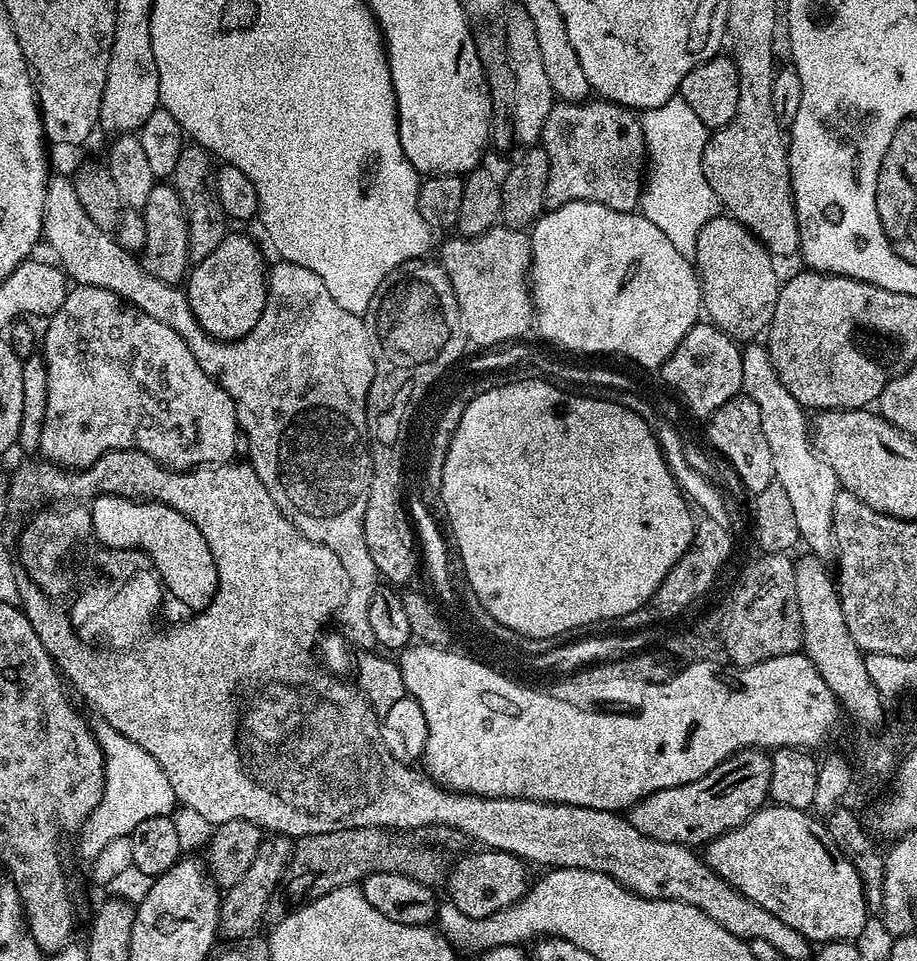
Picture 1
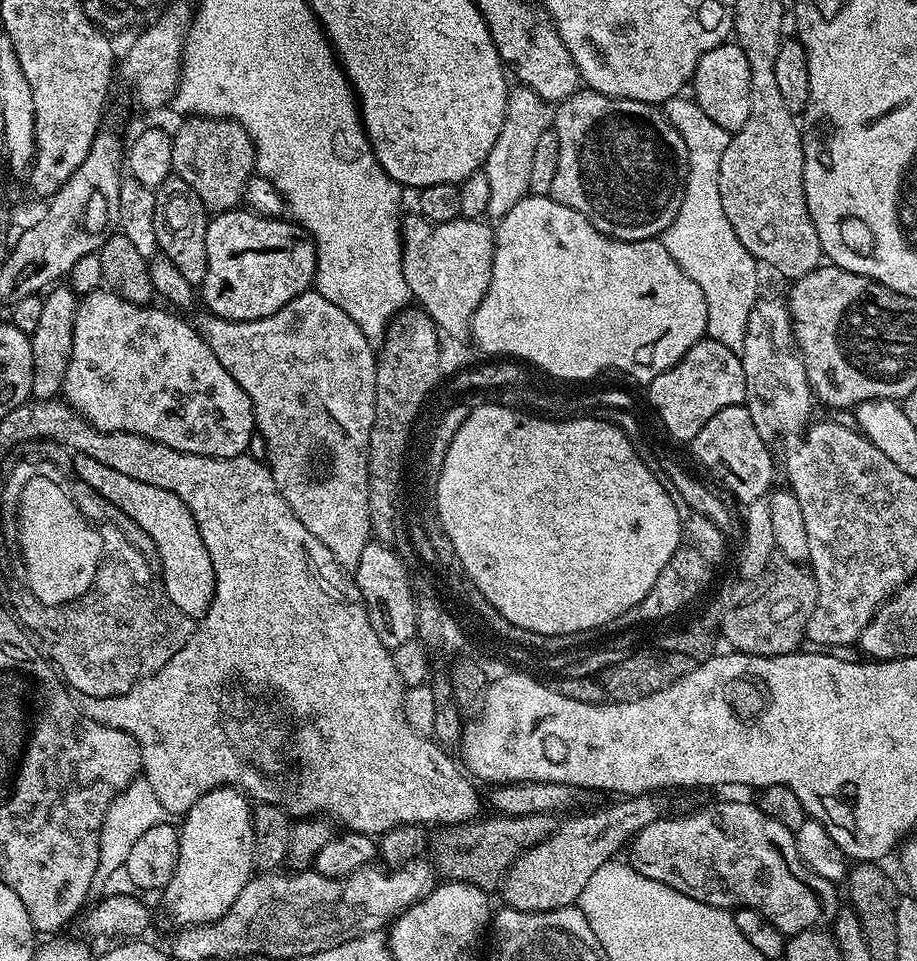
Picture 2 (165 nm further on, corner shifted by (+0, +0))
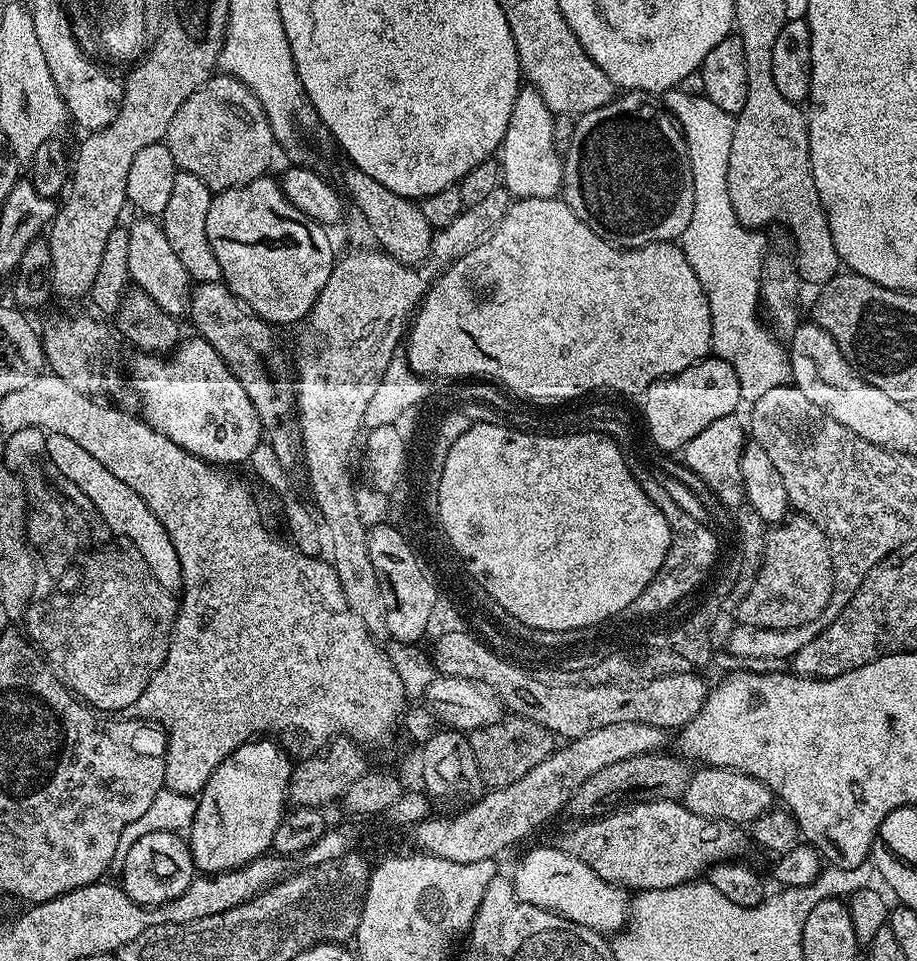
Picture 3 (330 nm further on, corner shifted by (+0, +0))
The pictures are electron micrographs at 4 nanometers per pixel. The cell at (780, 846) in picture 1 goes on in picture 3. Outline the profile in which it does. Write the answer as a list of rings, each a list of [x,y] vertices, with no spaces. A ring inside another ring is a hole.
[[[675,800],[636,802],[631,806],[621,807],[601,820],[585,820],[573,825],[573,828],[566,829],[554,840],[555,847],[578,858],[578,862],[586,862],[586,866],[590,866],[590,870],[594,870],[598,878],[636,892],[666,890],[670,886],[699,881],[709,868],[722,864],[725,860],[743,857],[743,852],[750,847],[749,837],[743,827],[728,824],[725,820],[707,820],[698,814],[687,812],[683,803]]]

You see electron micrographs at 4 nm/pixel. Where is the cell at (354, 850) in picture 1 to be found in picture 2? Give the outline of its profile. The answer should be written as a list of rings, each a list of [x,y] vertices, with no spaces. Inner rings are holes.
[[[549,813],[530,814],[529,816],[501,816],[499,814],[489,815],[489,820],[485,818],[477,819],[475,822],[466,824],[454,824],[444,826],[439,829],[437,836],[433,835],[430,840],[430,855],[432,863],[439,875],[445,881],[457,880],[463,884],[473,884],[485,890],[499,889],[504,883],[504,876],[512,868],[512,863],[518,859],[526,850],[538,846],[548,836],[556,831],[558,824]]]

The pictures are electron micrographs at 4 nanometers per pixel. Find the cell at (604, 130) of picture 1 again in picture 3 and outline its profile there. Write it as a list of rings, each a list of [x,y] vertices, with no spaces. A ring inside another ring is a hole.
[[[625,91],[617,95],[606,106],[598,106],[598,110],[584,112],[575,121],[572,128],[572,137],[568,140],[568,152],[563,153],[564,162],[564,187],[562,189],[562,199],[564,203],[594,230],[602,239],[615,244],[617,248],[641,248],[647,244],[663,244],[665,242],[679,241],[680,236],[690,226],[690,214],[694,214],[694,182],[690,174],[690,162],[688,161],[688,151],[683,134],[680,133],[680,126],[672,119],[667,108],[651,92],[630,92]]]

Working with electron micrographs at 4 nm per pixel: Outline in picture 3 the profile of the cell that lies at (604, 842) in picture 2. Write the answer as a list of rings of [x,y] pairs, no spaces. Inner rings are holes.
[[[700,766],[693,771],[690,782],[686,782],[682,803],[687,812],[707,820],[725,820],[728,824],[751,826],[759,816],[774,808],[774,797],[767,784],[750,774],[733,768]]]

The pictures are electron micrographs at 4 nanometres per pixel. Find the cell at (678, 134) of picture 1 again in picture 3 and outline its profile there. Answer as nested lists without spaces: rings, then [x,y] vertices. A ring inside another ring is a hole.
[[[671,88],[669,92],[663,93],[662,103],[668,109],[672,119],[680,126],[680,133],[683,134],[686,142],[690,174],[694,182],[694,214],[690,214],[690,226],[686,226],[678,243],[684,249],[686,262],[690,262],[690,270],[698,274],[698,282],[702,282],[702,290],[708,299],[712,319],[712,352],[719,360],[725,360],[730,362],[730,366],[734,366],[734,374],[738,374],[741,401],[755,402],[758,398],[762,398],[762,394],[774,390],[774,386],[789,383],[792,379],[792,367],[781,341],[762,319],[760,271],[766,255],[765,233],[744,228],[742,222],[738,222],[738,214],[734,214],[734,206],[730,202],[728,167],[730,166],[730,146],[734,142],[736,116],[714,106],[714,102],[710,102],[703,94],[699,96],[686,94],[679,88]]]

